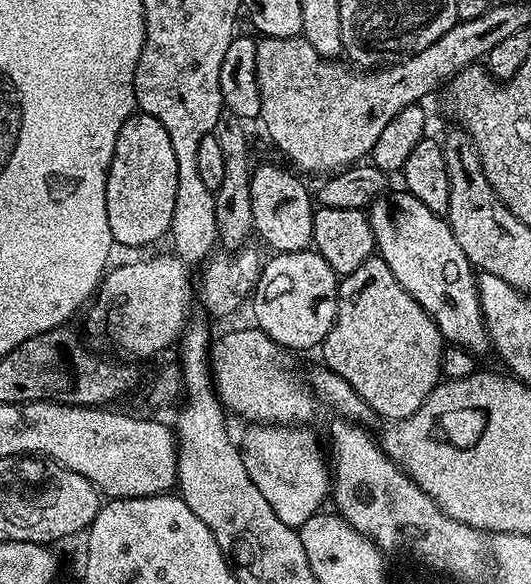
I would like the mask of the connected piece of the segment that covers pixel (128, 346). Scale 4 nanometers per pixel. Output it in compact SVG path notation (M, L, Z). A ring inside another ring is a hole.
M167 254L113 266L100 280L87 308L89 333L96 339L109 339L124 354L121 356L129 360L141 361L166 350L189 326L188 314L192 311L190 267L175 254Z

